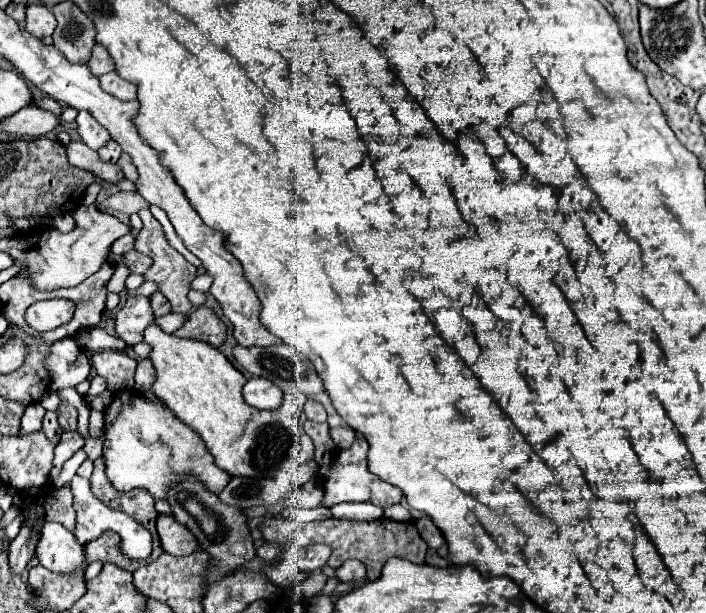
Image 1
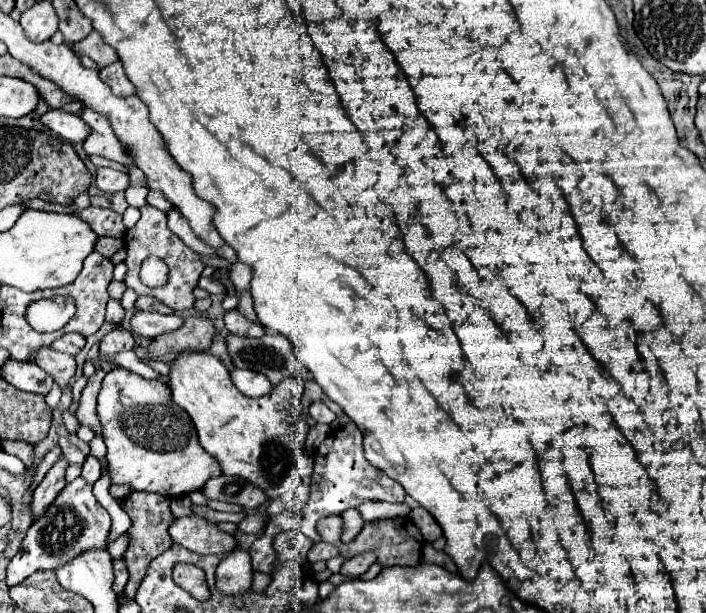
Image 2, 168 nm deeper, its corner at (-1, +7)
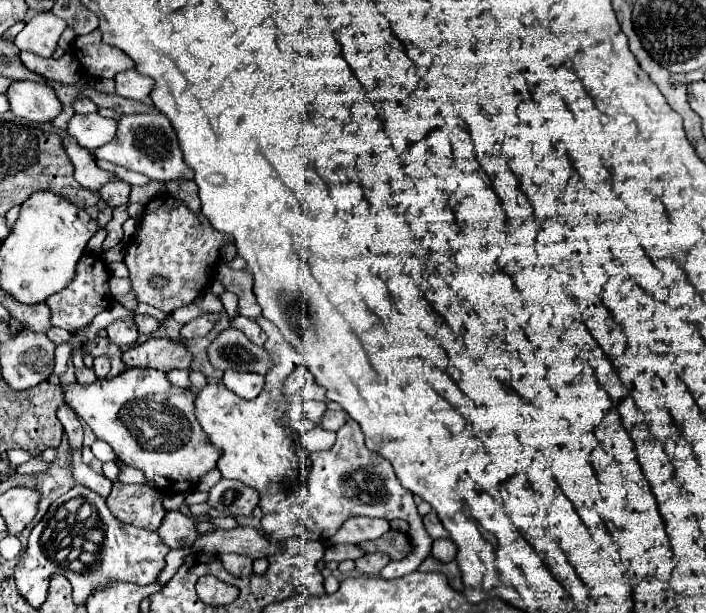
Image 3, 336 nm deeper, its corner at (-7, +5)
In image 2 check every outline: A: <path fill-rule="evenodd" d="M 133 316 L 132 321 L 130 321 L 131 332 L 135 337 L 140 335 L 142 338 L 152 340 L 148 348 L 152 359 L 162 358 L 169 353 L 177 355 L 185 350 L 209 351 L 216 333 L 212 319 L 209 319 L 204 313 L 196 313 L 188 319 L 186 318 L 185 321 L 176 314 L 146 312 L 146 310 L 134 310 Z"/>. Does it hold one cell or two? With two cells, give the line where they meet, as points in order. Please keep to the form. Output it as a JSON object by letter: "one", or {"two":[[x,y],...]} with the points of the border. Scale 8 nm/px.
{"A":{"two":[[183,320],[179,327],[158,334],[152,340]]}}

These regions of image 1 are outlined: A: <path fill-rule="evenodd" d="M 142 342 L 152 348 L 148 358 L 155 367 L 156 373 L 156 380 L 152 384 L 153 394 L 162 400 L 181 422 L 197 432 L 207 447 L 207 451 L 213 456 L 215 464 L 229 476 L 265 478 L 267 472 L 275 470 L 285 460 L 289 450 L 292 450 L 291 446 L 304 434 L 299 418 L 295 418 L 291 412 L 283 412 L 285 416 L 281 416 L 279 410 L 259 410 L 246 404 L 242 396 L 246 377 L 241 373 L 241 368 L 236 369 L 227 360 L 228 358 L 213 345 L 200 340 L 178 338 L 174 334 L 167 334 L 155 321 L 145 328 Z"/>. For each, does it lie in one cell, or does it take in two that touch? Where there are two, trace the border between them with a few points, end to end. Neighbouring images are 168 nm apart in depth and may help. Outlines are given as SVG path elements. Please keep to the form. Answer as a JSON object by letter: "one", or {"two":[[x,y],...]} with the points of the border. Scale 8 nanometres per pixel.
{"A":"one"}

